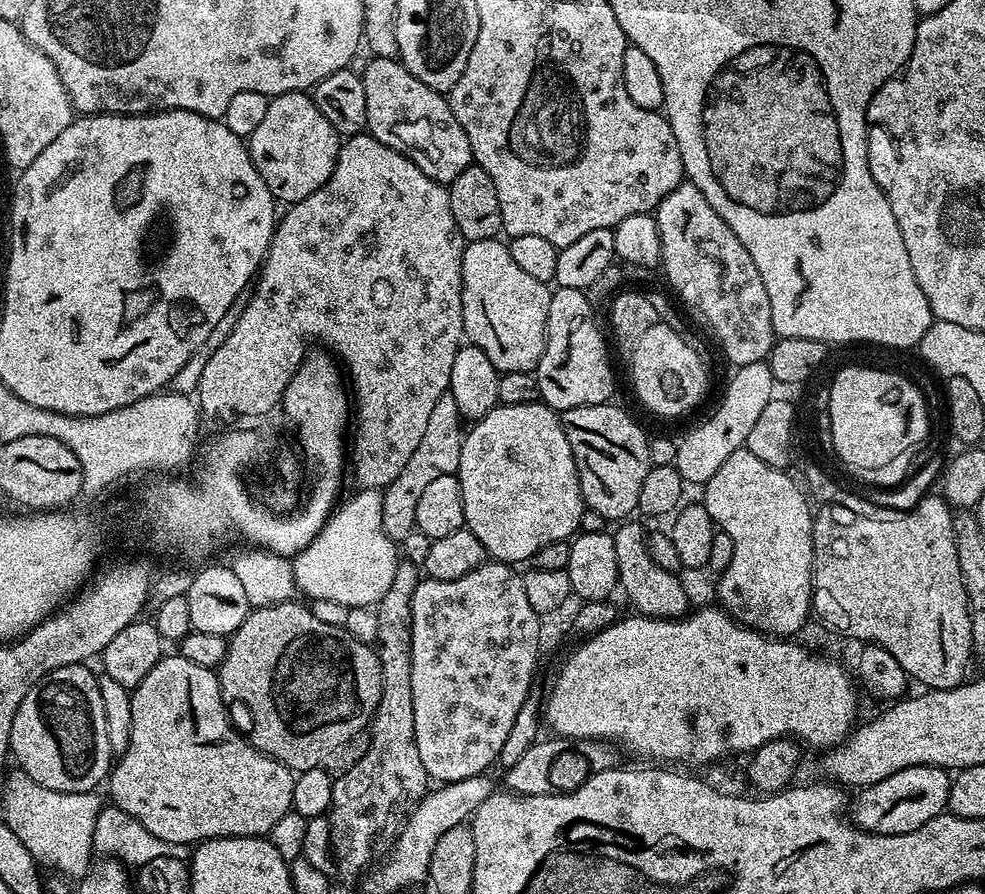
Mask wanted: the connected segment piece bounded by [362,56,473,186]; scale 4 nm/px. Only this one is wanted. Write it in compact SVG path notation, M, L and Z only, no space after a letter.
M377 56L369 61L369 64L362 68L366 86L367 135L410 158L410 162L414 162L414 166L418 166L418 170L422 170L426 178L445 186L451 184L454 178L458 178L458 174L462 174L462 170L466 170L469 164L473 163L473 159L466 130L458 126L458 118L454 118L447 99L430 86L426 86L426 82L418 82L418 78L414 78L414 74L410 74L410 70L406 70L399 59Z

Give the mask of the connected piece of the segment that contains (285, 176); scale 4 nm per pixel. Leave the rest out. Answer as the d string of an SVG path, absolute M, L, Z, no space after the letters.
M287 92L269 99L262 123L254 130L254 134L246 137L246 143L250 158L262 178L262 182L266 182L273 200L281 205L291 206L302 198L314 194L314 190L321 188L330 178L330 174L334 174L342 137L339 132L334 130L334 126L330 126L330 122L326 122L322 110L318 110L318 106L312 101L308 92Z

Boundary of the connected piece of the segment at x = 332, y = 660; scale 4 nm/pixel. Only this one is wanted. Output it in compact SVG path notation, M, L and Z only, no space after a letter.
M295 599L282 601L280 604L266 605L264 608L253 607L248 613L248 617L238 626L238 630L232 633L228 640L228 649L224 655L218 669L220 678L220 692L225 701L237 700L240 704L248 707L248 716L252 719L252 732L250 739L252 745L267 756L272 756L279 764L291 768L293 773L299 774L311 768L321 767L331 752L339 750L343 744L348 744L360 731L369 727L372 715L376 713L376 707L380 701L380 683L382 682L382 666L380 659L376 656L375 647L371 643L363 644L356 636L351 636L344 628L335 628L332 624L327 624L320 616L315 616L308 608L296 604Z

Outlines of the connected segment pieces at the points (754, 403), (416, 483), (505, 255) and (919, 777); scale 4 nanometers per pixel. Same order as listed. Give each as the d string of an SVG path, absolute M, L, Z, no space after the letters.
M767 363L742 364L735 369L732 381L724 388L724 401L716 408L716 413L701 428L692 428L684 437L679 437L676 445L675 466L678 474L682 474L685 485L703 486L714 474L718 474L718 466L730 458L730 454L748 443L748 435L755 420L762 415L769 402L768 384L773 383L772 372Z
M444 392L438 402L434 404L433 413L426 422L425 433L418 442L418 447L411 454L409 462L402 470L402 474L387 485L382 492L382 522L383 529L390 539L402 542L404 538L415 531L416 519L414 513L418 508L418 501L422 498L423 491L430 486L435 479L455 475L461 464L461 446L463 444L464 428L462 417L455 405L451 392Z
M503 239L473 240L465 243L462 258L462 322L467 343L478 346L497 372L522 370L531 372L540 364L544 353L544 339L548 336L548 315L550 314L549 285L538 282L538 278L525 274L510 258L510 250Z
M929 764L898 770L898 774L890 774L890 778L882 778L882 782L874 782L857 791L860 793L857 794L856 801L853 804L851 801L850 804L850 819L864 832L913 832L918 830L918 826L926 826L926 822L930 822L947 809L951 785L952 776L945 769Z

